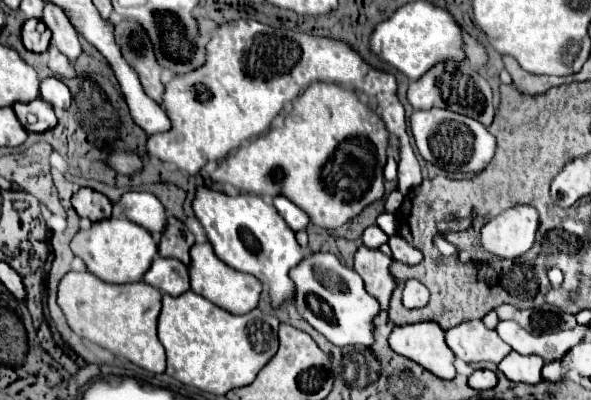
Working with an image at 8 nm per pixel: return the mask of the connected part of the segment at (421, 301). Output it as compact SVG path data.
M415 279L407 280L402 292L402 303L408 309L424 307L429 301L428 289Z

